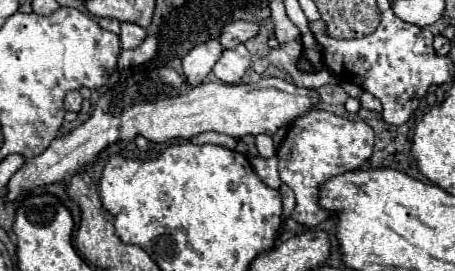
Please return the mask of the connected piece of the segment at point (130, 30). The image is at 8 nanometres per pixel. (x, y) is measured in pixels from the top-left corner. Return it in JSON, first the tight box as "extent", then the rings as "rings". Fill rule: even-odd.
{"extent":[119,23,147,49],"rings":[[[121,23],[119,37],[121,37],[123,49],[135,49],[135,47],[139,47],[143,43],[147,33],[145,33],[143,27],[139,27],[135,23]]]}

